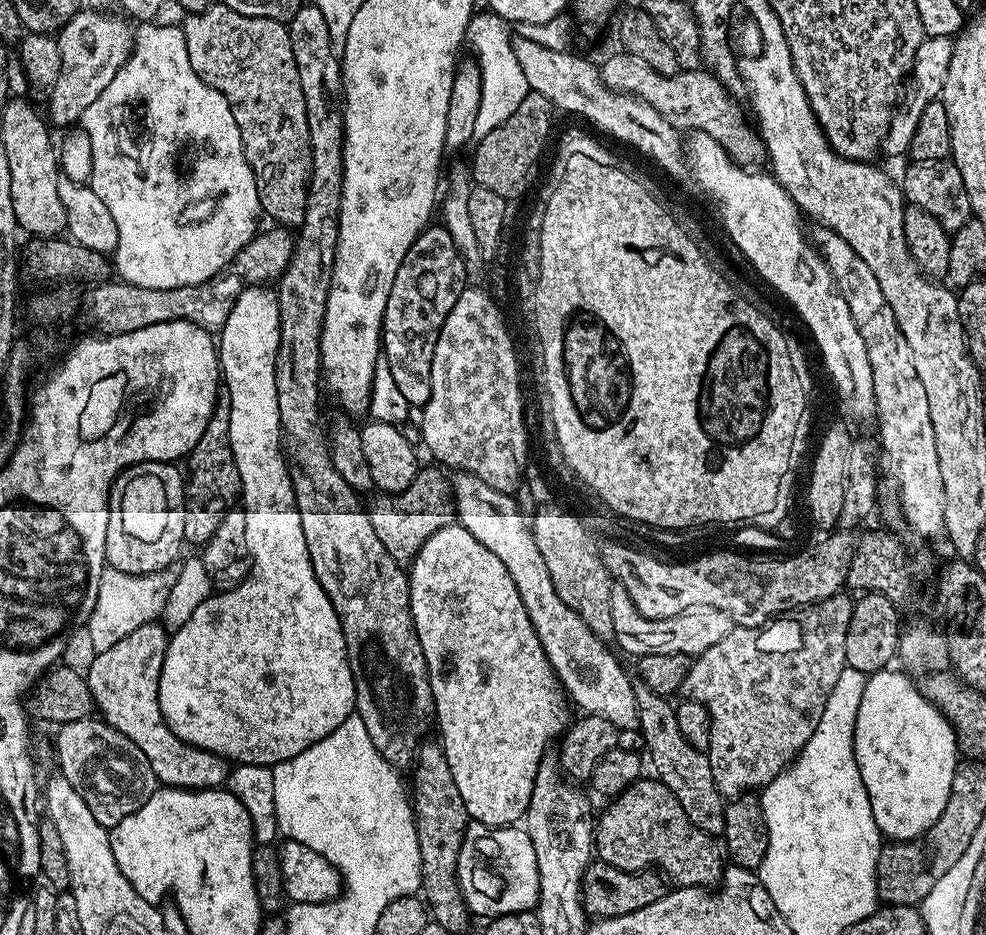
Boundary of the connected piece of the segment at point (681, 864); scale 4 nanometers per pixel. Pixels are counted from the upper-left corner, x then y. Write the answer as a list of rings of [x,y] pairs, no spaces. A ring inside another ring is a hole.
[[[659,778],[651,779],[635,780],[625,792],[621,792],[609,803],[612,805],[601,814],[600,820],[598,816],[594,824],[594,852],[599,863],[609,864],[618,870],[627,872],[659,870],[673,885],[681,888],[708,890],[719,885],[722,880],[721,845],[713,837],[698,830],[698,826],[694,826],[694,822],[690,822],[690,818],[686,818],[686,810],[682,810],[678,798],[674,798],[674,794],[670,794],[670,790]]]

